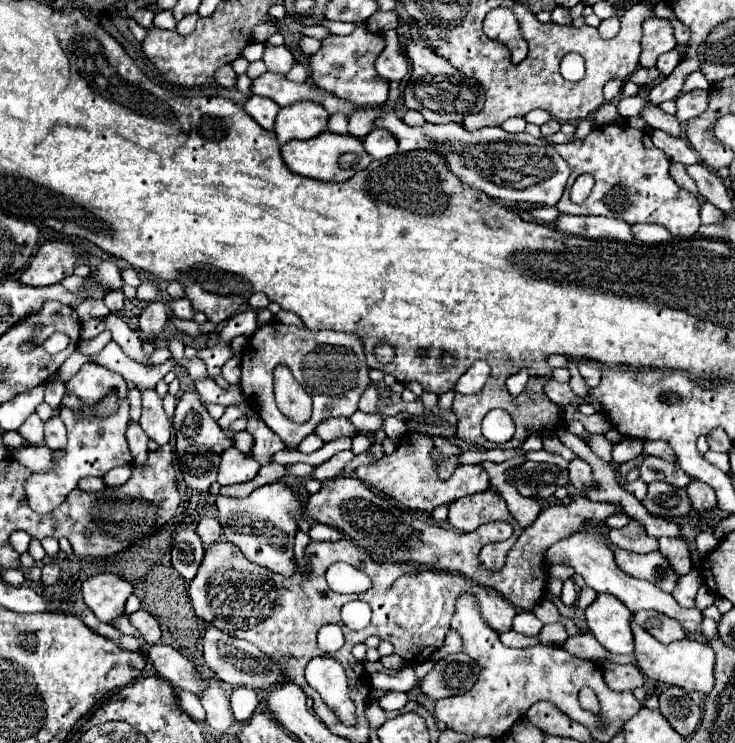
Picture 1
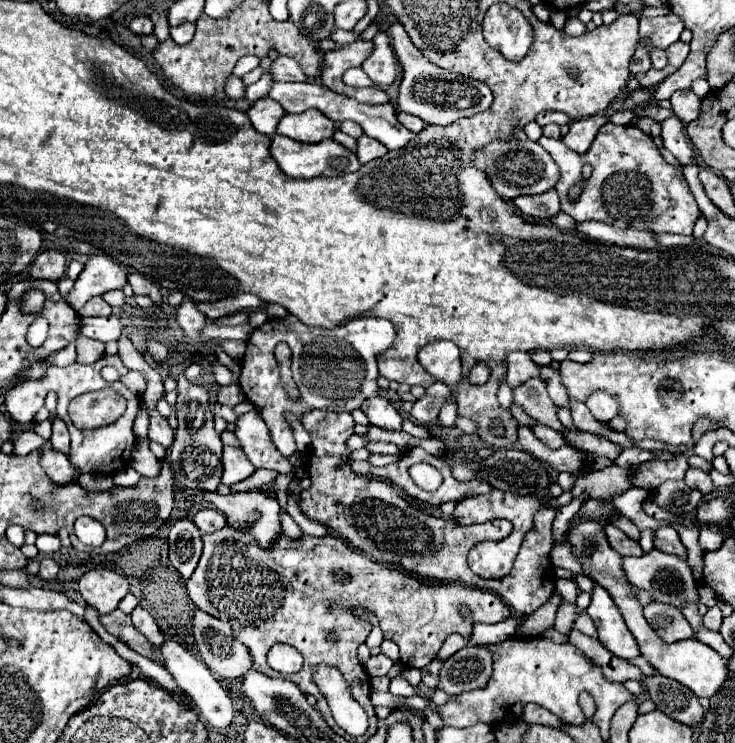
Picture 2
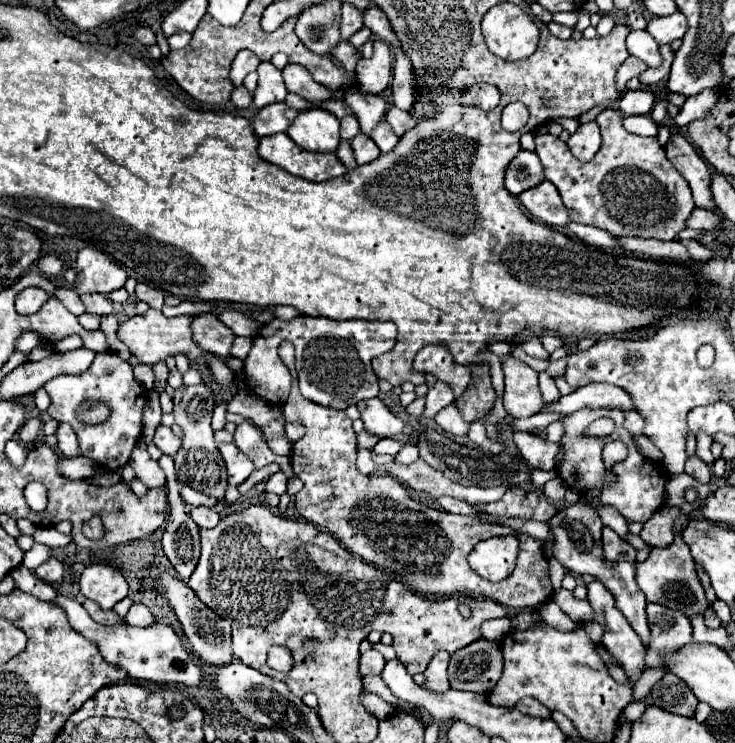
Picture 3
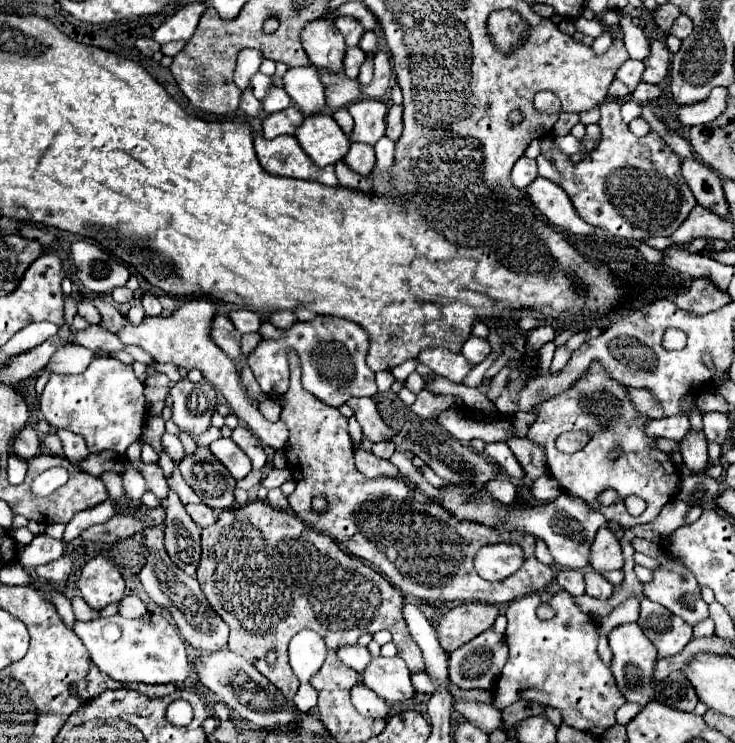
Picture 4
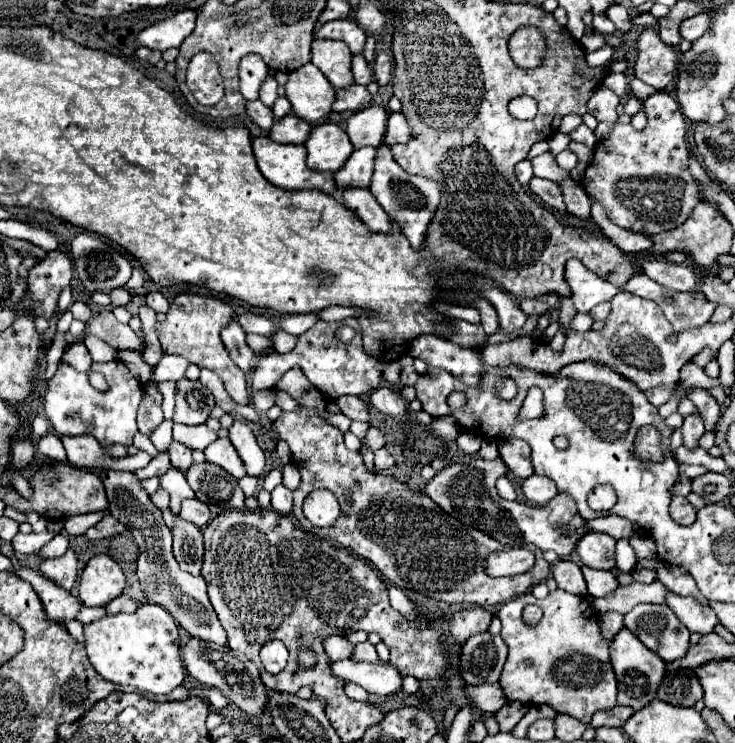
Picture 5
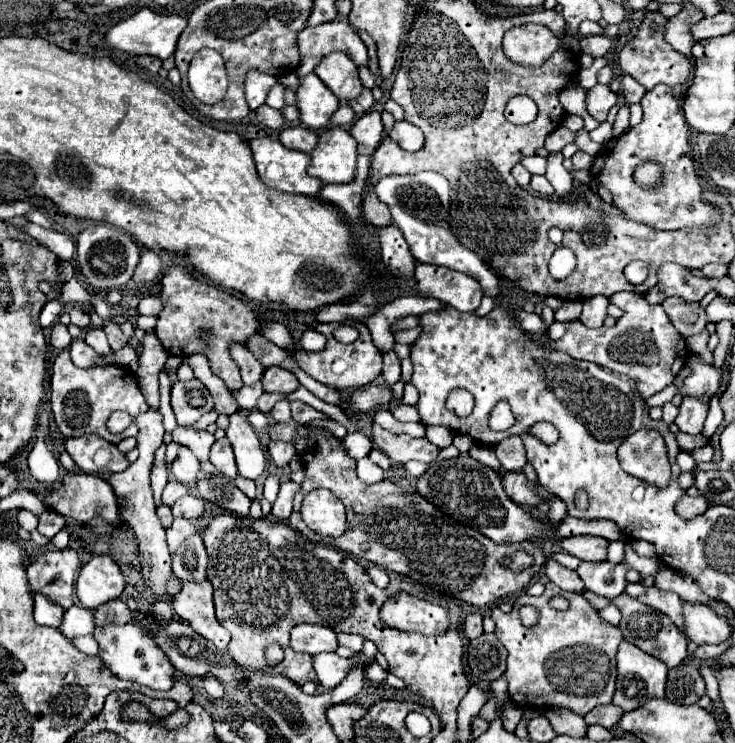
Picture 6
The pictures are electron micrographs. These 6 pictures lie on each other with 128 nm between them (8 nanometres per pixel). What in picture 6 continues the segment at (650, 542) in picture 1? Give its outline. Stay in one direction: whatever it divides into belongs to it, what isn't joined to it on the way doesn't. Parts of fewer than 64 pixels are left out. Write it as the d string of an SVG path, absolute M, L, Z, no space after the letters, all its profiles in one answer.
M570 536L570 538L562 538L560 546L564 552L568 552L580 560L600 562L600 560L606 560L608 540L604 540L600 536Z

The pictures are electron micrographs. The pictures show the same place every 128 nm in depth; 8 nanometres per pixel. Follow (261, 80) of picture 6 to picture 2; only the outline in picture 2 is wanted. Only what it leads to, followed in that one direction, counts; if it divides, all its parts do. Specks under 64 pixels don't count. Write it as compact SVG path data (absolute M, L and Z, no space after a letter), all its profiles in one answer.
M244 56L244 58L240 58L236 62L232 74L238 76L238 78L242 78L244 74L248 74L248 70L254 70L258 64L260 64L260 58L256 58L256 56Z

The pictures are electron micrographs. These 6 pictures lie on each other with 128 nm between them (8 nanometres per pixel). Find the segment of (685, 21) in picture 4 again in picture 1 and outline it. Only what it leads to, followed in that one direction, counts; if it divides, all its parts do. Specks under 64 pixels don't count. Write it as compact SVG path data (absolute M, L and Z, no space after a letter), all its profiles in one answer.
M648 18L642 24L642 54L640 66L652 68L656 66L656 58L664 52L670 52L676 46L674 28L664 18Z

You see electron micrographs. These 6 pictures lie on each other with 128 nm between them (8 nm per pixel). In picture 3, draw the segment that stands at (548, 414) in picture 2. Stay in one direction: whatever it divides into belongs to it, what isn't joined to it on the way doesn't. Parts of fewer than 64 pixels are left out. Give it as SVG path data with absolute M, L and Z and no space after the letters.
M510 356L502 360L502 372L506 378L502 396L506 414L512 418L528 418L540 412L544 400L538 390L538 372Z

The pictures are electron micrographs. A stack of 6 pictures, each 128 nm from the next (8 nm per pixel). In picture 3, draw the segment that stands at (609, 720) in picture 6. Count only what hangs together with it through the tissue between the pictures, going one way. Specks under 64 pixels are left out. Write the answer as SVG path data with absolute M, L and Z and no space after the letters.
M630 702L626 708L624 708L626 712L624 712L624 718L626 720L630 720L630 722L636 722L642 714L644 714L644 710L646 710L646 704L644 702Z

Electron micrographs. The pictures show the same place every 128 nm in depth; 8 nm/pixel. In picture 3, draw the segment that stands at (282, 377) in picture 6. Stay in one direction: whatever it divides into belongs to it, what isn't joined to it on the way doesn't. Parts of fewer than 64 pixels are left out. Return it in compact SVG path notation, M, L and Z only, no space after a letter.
M282 342L280 348L278 348L278 354L280 354L282 362L288 366L288 370L290 370L290 374L292 374L292 378L294 378L290 396L288 396L286 404L282 406L282 410L284 410L284 420L286 420L286 422L298 422L298 424L302 424L302 426L306 428L306 434L304 434L300 440L296 440L296 442L292 444L292 454L290 454L290 462L292 462L294 474L304 482L304 488L294 496L296 510L298 510L298 514L300 514L302 518L306 518L308 522L312 522L312 524L322 526L324 530L328 530L328 532L330 532L342 546L346 546L350 552L358 554L358 556L360 556L362 560L366 560L368 564L374 564L374 566L378 566L378 568L382 568L382 570L386 570L386 572L392 572L392 574L396 576L398 582L406 578L406 582L402 582L402 584L404 584L408 590L412 590L412 592L422 592L422 594L426 594L426 596L430 596L430 594L432 594L432 596L434 596L434 594L438 594L438 596L470 594L470 596L490 598L490 600L494 600L494 602L498 602L498 604L502 604L502 606L512 606L512 608L538 608L542 602L546 602L546 600L550 598L550 594L552 594L552 584L550 584L550 576L548 576L548 560L544 558L544 552L542 552L542 560L540 560L540 542L538 542L538 540L534 540L534 538L528 536L528 534L520 534L520 536L518 536L518 538L520 538L520 558L518 558L518 564L516 564L514 572L512 572L506 580L492 584L492 582L486 582L484 578L480 578L480 576L468 566L468 552L472 552L474 544L480 542L480 540L488 540L488 538L498 536L498 534L510 534L510 528L500 526L500 524L492 524L492 522L482 522L482 520L478 520L478 518L470 518L470 516L456 516L456 514L450 514L450 512L444 512L444 510L428 508L428 506L424 506L422 502L410 498L406 486L400 484L396 478L392 478L392 476L386 476L386 478L374 478L374 476L364 476L364 474L360 474L358 468L356 468L356 434L354 434L354 430L352 430L352 420L344 414L344 410L334 410L334 408L326 408L326 406L314 404L312 400L306 400L306 398L300 394L298 384L296 384L296 368L294 368L294 346L292 346L290 342Z

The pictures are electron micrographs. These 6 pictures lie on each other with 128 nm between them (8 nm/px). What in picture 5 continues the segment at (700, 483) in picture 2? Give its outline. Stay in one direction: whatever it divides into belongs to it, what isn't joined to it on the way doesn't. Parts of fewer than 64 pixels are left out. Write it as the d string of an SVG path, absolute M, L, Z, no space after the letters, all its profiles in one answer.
M698 412L684 416L684 424L682 424L682 436L684 436L684 446L686 448L696 448L698 446L698 438L704 434L704 422L700 418Z

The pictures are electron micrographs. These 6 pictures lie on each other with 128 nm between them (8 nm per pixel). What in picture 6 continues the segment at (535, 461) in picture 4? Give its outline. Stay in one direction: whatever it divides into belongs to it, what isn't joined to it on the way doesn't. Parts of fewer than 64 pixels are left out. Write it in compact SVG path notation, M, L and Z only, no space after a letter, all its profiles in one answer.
M520 436L504 438L500 444L496 444L496 456L506 472L520 472L526 464L522 438Z

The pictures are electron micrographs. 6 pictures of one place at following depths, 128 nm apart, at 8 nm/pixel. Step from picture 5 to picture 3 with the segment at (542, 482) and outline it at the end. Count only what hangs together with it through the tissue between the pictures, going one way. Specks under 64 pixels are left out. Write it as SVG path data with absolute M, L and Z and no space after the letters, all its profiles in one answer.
M552 478L550 482L546 482L544 484L544 496L548 498L548 500L552 500L552 502L558 502L558 500L562 500L564 498L564 494L566 494L566 484L560 480L560 478Z

